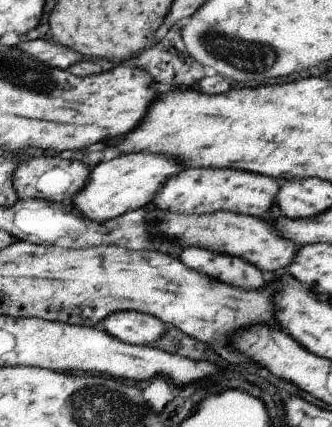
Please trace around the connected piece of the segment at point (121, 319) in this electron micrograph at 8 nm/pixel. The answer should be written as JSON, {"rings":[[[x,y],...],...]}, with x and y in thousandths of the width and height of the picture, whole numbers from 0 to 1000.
{"rings":[[[346,731],[310,749],[292,768],[310,768],[310,778],[334,782],[352,796],[370,796],[401,810],[443,810],[467,792],[491,782],[497,763],[485,749],[467,740],[431,735],[431,731]]]}

